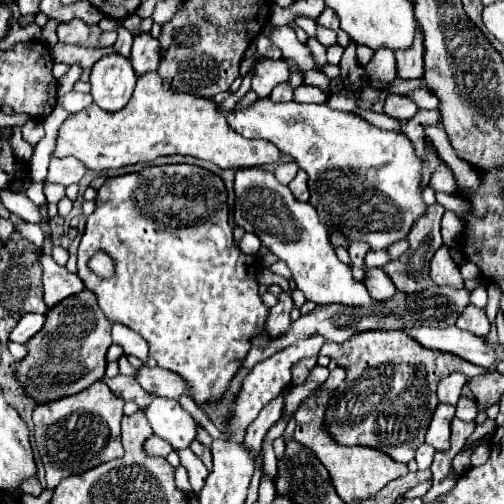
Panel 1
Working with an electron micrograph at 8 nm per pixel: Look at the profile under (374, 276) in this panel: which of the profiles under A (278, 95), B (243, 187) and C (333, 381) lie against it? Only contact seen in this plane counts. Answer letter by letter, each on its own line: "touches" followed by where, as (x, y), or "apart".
A: apart
B: touches (369, 293)
C: apart

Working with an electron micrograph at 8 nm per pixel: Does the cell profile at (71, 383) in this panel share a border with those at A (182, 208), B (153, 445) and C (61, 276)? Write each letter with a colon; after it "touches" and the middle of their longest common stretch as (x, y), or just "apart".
A: touches (98, 305)
B: apart
C: touches (66, 297)

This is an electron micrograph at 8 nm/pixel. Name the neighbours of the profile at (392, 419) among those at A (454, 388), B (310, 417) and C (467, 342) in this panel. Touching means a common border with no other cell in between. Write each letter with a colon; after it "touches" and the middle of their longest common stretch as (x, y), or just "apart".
A: touches (446, 377)
B: touches (356, 444)
C: touches (442, 351)

